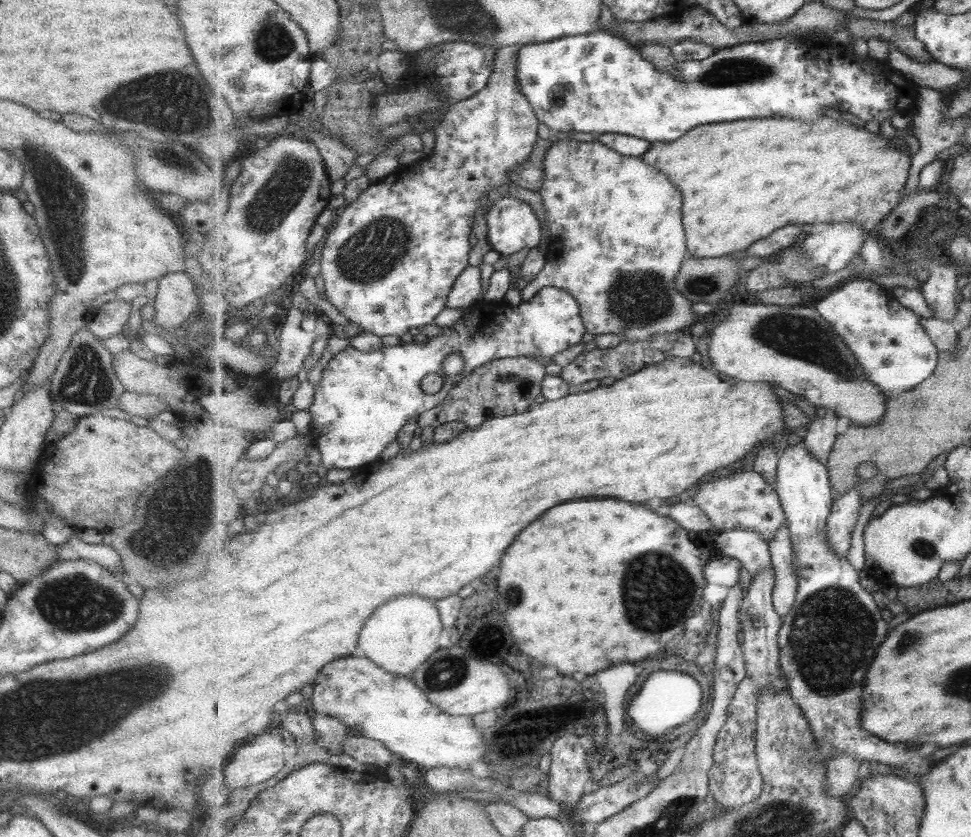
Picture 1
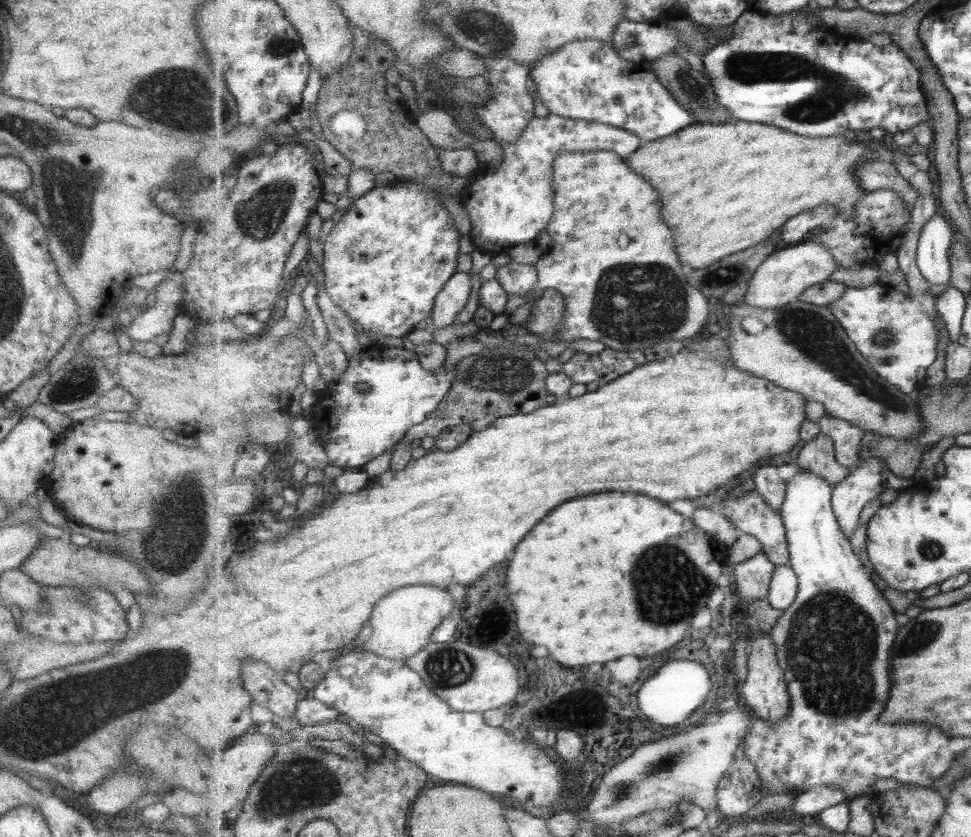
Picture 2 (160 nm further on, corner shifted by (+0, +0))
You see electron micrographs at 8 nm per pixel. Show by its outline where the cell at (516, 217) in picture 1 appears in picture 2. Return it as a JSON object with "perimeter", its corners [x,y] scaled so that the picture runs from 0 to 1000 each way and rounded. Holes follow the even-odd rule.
{"perimeter":[[[566,135],[562,140],[549,140],[542,151],[536,166],[529,171],[515,170],[518,184],[515,195],[503,198],[499,203],[491,202],[488,207],[488,216],[482,222],[479,237],[475,234],[475,241],[485,264],[486,276],[483,280],[484,288],[491,300],[510,308],[512,305],[522,302],[525,296],[535,292],[550,288],[559,275],[563,274],[570,259],[572,259],[572,228],[571,219],[571,192],[579,184],[587,182],[602,182],[626,179],[646,189],[650,183],[661,174],[663,168],[654,159],[635,153],[617,145],[606,145],[602,142],[584,141],[575,136]]]}

